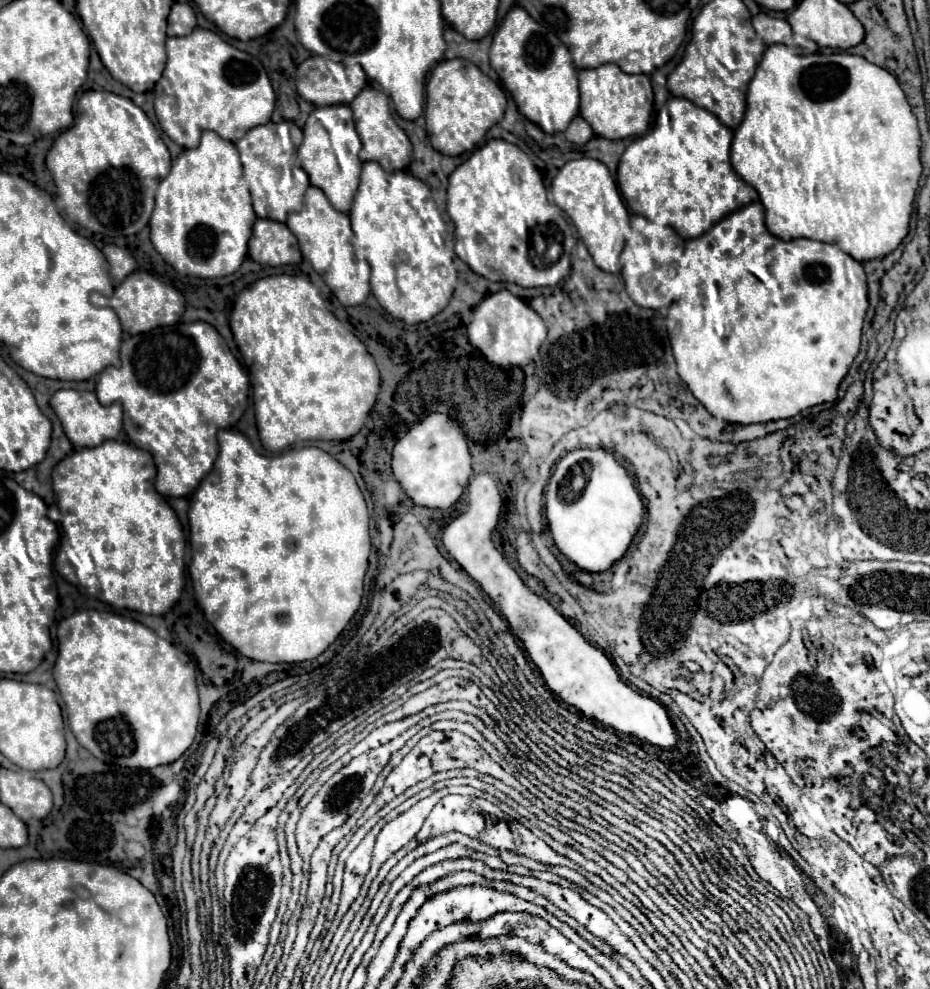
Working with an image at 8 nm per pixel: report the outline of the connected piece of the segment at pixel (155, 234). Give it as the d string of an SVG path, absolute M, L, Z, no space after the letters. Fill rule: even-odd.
M206 130L196 148L184 150L172 162L170 174L158 186L156 208L150 218L152 246L178 274L196 278L222 278L234 274L248 254L248 240L256 222L248 189L248 182L242 180L242 162L234 142L228 142L216 132Z

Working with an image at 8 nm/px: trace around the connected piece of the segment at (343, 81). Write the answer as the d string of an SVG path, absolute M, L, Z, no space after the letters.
M310 56L298 66L296 74L296 90L298 94L314 104L314 106L332 106L332 104L350 104L356 94L366 86L366 74L360 65L342 66L340 62L331 59Z

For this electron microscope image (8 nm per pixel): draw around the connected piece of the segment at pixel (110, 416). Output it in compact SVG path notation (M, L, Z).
M58 390L50 398L50 406L62 422L64 434L72 442L76 450L100 446L100 442L114 440L122 430L122 406L116 402L112 406L102 406L94 392L80 392L80 390Z

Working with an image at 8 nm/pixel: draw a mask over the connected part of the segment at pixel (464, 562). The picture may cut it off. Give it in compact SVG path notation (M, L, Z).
M480 472L470 480L468 498L468 510L446 526L442 542L450 556L480 584L488 598L498 606L500 614L508 620L514 636L522 640L526 654L540 670L548 690L586 718L592 718L616 732L634 736L640 742L658 746L662 750L676 750L680 738L666 708L654 698L626 686L608 656L600 648L588 644L578 628L574 628L544 598L530 592L516 570L494 548L492 530L498 524L502 498L494 478L488 472Z

